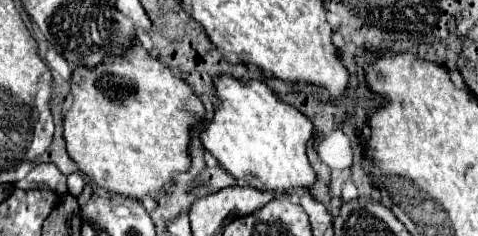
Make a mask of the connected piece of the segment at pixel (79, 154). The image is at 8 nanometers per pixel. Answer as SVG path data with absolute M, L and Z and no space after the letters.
M142 45L94 69L76 67L72 97L74 101L64 113L68 155L104 191L136 201L148 195L160 201L174 183L174 173L190 169L190 133L204 123L204 105L186 81L178 79Z

